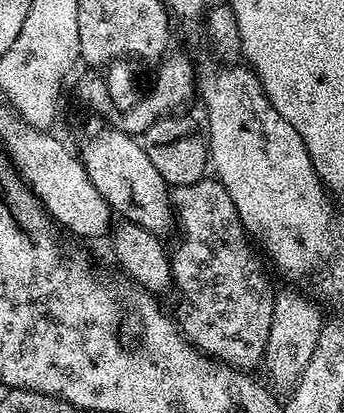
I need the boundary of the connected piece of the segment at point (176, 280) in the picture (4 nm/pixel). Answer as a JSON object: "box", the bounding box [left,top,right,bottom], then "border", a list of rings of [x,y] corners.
{"box":[169,179,275,371],"border":[[[203,179],[187,185],[176,185],[172,189],[172,204],[176,210],[176,233],[178,242],[169,254],[170,279],[173,288],[182,296],[182,314],[176,317],[183,337],[194,348],[221,364],[239,371],[254,371],[263,364],[266,344],[274,318],[275,290],[270,290],[270,281],[258,262],[259,254],[251,238],[242,226],[236,203],[217,179]]]}

